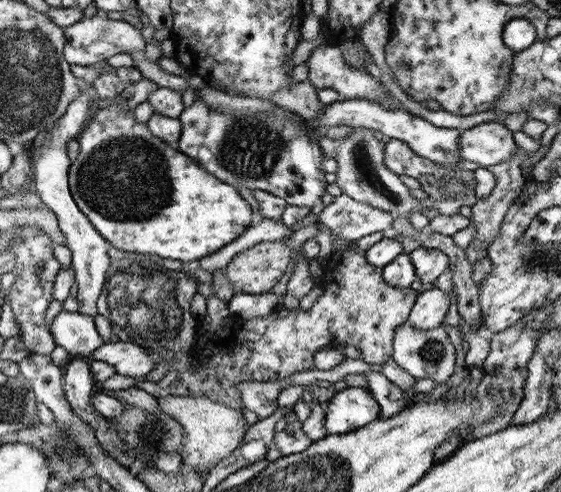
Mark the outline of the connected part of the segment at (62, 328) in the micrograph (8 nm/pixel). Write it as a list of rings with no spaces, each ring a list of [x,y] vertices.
[[[59,312],[51,324],[53,342],[69,354],[80,354],[88,360],[92,350],[103,341],[95,329],[93,317],[75,312]]]

